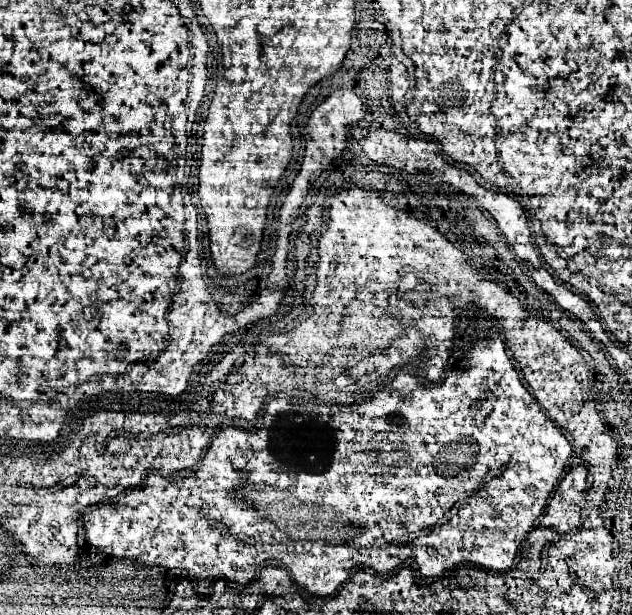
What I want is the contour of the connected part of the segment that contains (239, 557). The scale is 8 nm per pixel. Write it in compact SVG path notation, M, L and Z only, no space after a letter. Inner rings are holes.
M495 331L491 333L489 339L477 341L475 347L467 351L467 369L465 371L453 369L439 383L421 383L421 381L417 381L413 371L399 369L397 377L393 379L393 383L389 383L387 389L375 393L375 397L371 401L355 401L353 405L325 405L309 395L305 395L305 397L271 397L265 405L265 413L259 419L259 429L255 429L253 433L247 433L239 427L227 427L227 429L219 429L215 435L219 435L219 439L209 445L209 449L203 457L203 468L195 472L195 475L189 479L171 479L171 477L165 479L157 473L151 473L151 475L147 475L147 479L139 487L127 489L121 495L87 509L83 515L87 543L95 546L100 552L118 559L129 558L129 561L145 561L145 565L165 565L165 569L183 569L189 577L197 577L197 585L209 585L209 581L225 581L227 585L253 585L257 581L257 567L261 567L265 563L277 563L277 565L283 565L287 571L291 571L293 579L303 589L307 589L311 595L329 597L345 581L349 581L349 573L353 573L353 569L361 569L361 561L365 561L365 557L361 557L361 549L369 549L369 545L385 545L387 537L391 537L393 533L397 533L401 529L401 481L409 481L409 477L421 477L421 473L429 473L429 469L433 469L433 465L437 465L437 457L441 457L441 445L445 445L445 441L457 441L457 437L469 437L469 441L473 441L473 445L477 445L477 457L473 457L473 465L469 465L469 469L465 469L465 477L461 477L461 481L457 481L457 485L461 487L461 509L457 509L457 513L453 513L453 517L449 517L449 521L445 521L445 525L437 525L437 529L433 529L433 533L429 533L429 537L417 537L417 541L413 541L413 545L405 545L405 549L397 549L397 553L401 553L401 561L397 561L397 565L393 565L393 571L403 567L403 565L409 565L415 573L419 573L421 579L439 577L445 571L449 571L457 565L463 565L463 563L479 565L479 567L491 569L491 571L505 571L511 567L523 537L531 531L531 527L535 525L539 515L543 515L547 499L553 493L553 489L555 489L559 477L563 475L563 471L571 459L571 453L573 453L571 443L557 429L557 425L545 415L545 411L541 409L537 399L529 393L529 389L521 383L519 373L513 369L509 357L505 353L505 345ZM461 533L467 533L473 537L449 539L449 535L461 535Z

